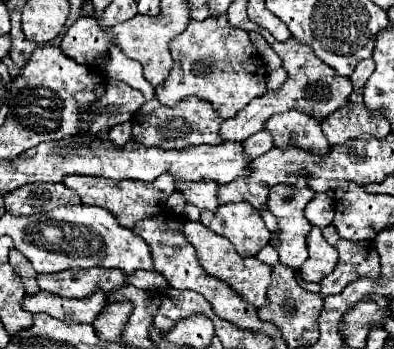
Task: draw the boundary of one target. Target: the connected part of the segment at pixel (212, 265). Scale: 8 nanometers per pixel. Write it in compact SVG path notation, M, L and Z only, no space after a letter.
M187 221L183 233L193 243L201 267L211 277L217 277L217 279L227 281L237 295L241 295L243 299L247 299L255 307L263 307L267 303L267 289L269 289L269 283L271 283L271 267L269 265L261 263L257 257L241 257L235 251L235 247L225 237L215 235L211 229L203 227L203 223L199 223L199 221L197 223Z

